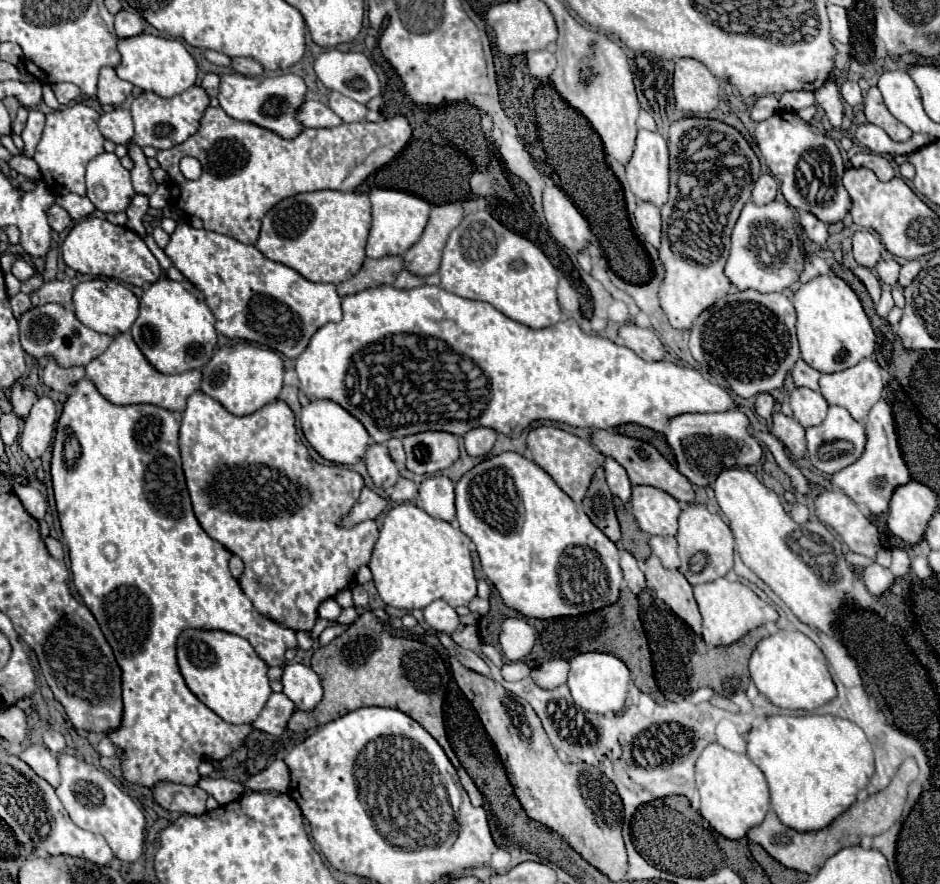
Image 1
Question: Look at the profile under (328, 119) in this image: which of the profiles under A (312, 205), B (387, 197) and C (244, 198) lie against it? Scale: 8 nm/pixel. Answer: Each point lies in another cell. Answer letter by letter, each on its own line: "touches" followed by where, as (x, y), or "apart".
A: apart
B: apart
C: touches (322, 127)

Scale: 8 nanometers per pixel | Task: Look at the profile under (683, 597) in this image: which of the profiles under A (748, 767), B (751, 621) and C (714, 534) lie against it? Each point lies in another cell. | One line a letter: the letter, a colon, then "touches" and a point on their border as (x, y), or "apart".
A: apart
B: touches (698, 609)
C: touches (685, 577)

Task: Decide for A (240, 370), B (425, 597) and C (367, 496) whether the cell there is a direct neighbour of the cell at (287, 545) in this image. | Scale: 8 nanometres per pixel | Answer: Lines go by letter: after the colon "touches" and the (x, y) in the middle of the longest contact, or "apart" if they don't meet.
A: touches (234, 413)
B: touches (373, 547)
C: touches (349, 512)

